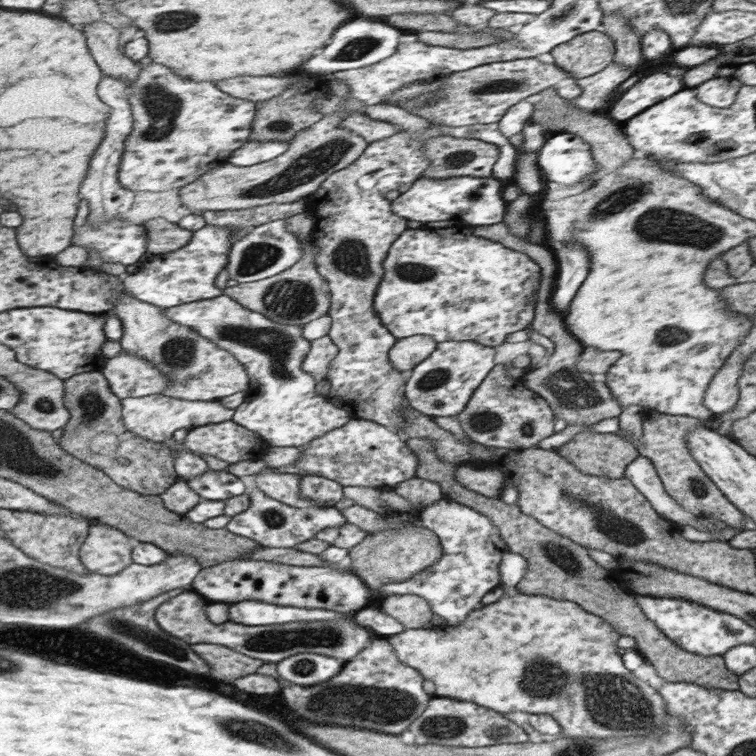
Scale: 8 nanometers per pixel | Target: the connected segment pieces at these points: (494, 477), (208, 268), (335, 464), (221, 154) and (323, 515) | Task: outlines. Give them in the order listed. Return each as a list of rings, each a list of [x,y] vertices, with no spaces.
[[[459,466],[453,475],[465,488],[489,498],[498,498],[503,489],[504,475],[499,470],[472,469]]]
[[[222,226],[202,228],[187,247],[153,256],[149,262],[138,264],[142,267],[140,271],[125,276],[128,293],[165,309],[224,295],[225,291],[218,288],[216,280],[220,278],[218,274],[229,267],[235,236],[237,231]]]
[[[351,418],[344,427],[329,432],[321,439],[303,447],[305,454],[298,460],[298,468],[310,475],[320,475],[345,486],[394,488],[398,483],[418,476],[421,458],[401,441],[396,432],[372,419]]]
[[[152,62],[147,66],[143,66],[140,80],[136,80],[136,82],[130,85],[130,89],[132,93],[134,116],[137,117],[137,126],[132,136],[129,137],[125,158],[122,160],[121,166],[122,184],[124,184],[126,188],[130,188],[130,190],[136,192],[165,192],[172,188],[183,189],[185,186],[188,186],[188,184],[196,182],[201,176],[208,174],[215,165],[230,162],[233,154],[252,139],[254,122],[258,116],[257,103],[254,102],[254,100],[244,100],[244,98],[240,99],[236,96],[232,96],[230,93],[220,90],[216,83],[196,82],[196,80],[178,76],[172,68],[168,68],[168,66],[164,66],[164,64],[156,64],[156,62]]]
[[[260,488],[254,489],[250,493],[250,498],[252,498],[250,509],[235,516],[227,528],[236,534],[258,540],[264,547],[294,548],[317,538],[326,528],[340,527],[346,522],[344,514],[334,506],[295,508],[285,501],[276,500],[265,489]]]

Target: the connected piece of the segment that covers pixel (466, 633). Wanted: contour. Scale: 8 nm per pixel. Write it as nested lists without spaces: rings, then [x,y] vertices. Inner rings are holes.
[[[516,592],[504,594],[498,601],[474,609],[458,626],[437,623],[430,629],[406,629],[400,634],[390,636],[388,642],[393,648],[398,648],[398,656],[402,656],[407,665],[418,668],[418,672],[422,672],[426,680],[432,680],[436,684],[436,697],[450,696],[456,700],[470,700],[502,714],[550,714],[560,724],[560,736],[563,738],[661,736],[666,730],[664,724],[668,719],[665,701],[656,689],[642,680],[636,680],[632,672],[625,667],[622,655],[618,654],[620,637],[621,634],[612,624],[600,616],[586,612],[578,603]],[[504,614],[522,614],[522,618],[528,620],[532,632],[536,632],[540,640],[522,640],[528,644],[518,642],[516,646],[506,646],[506,640],[500,640],[500,634],[504,634],[500,632],[504,630]]]

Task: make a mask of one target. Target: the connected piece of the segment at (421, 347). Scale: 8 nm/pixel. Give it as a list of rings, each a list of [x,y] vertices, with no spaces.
[[[422,334],[397,339],[397,344],[389,352],[390,361],[393,362],[394,368],[406,372],[425,362],[437,350],[437,346],[436,339]]]

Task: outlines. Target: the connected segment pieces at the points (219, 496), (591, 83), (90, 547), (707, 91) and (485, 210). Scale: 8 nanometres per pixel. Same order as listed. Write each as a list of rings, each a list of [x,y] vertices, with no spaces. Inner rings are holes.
[[[229,471],[206,472],[188,480],[194,490],[198,491],[204,499],[227,501],[242,496],[246,492],[246,484],[240,476]]]
[[[612,62],[604,71],[596,72],[592,76],[577,79],[577,83],[582,88],[582,95],[569,102],[574,108],[586,110],[590,113],[606,113],[611,103],[608,98],[612,96],[614,88],[618,88],[624,80],[628,80],[634,72],[632,68],[624,68],[618,66],[616,62]]]
[[[105,523],[94,524],[81,550],[84,564],[95,573],[116,576],[135,563],[136,541],[127,532]]]
[[[734,76],[714,78],[697,86],[698,96],[711,107],[728,108],[734,104],[743,86],[742,82]]]
[[[423,176],[412,183],[407,192],[394,200],[393,212],[407,221],[422,224],[462,219],[473,228],[499,224],[505,218],[506,202],[502,200],[502,184],[490,177],[457,176],[433,179]]]

